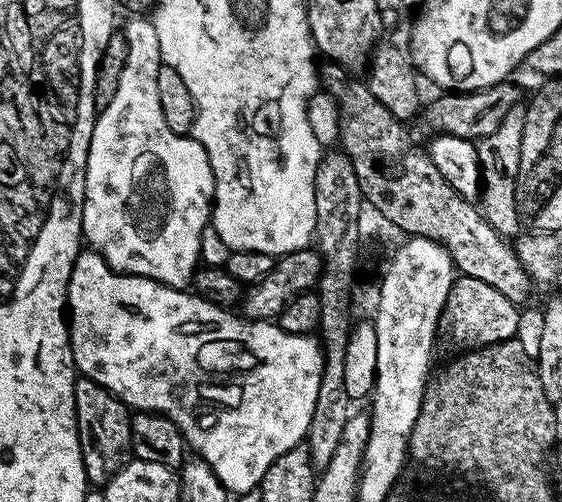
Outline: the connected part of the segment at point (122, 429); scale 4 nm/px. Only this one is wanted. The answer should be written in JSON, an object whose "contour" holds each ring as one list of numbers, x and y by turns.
{"contour":[[79,376,75,381,75,417,79,423,79,441,83,451,83,465,87,471,87,483,91,486,105,486,111,481,113,474,132,459,132,413,109,390,87,376]]}

